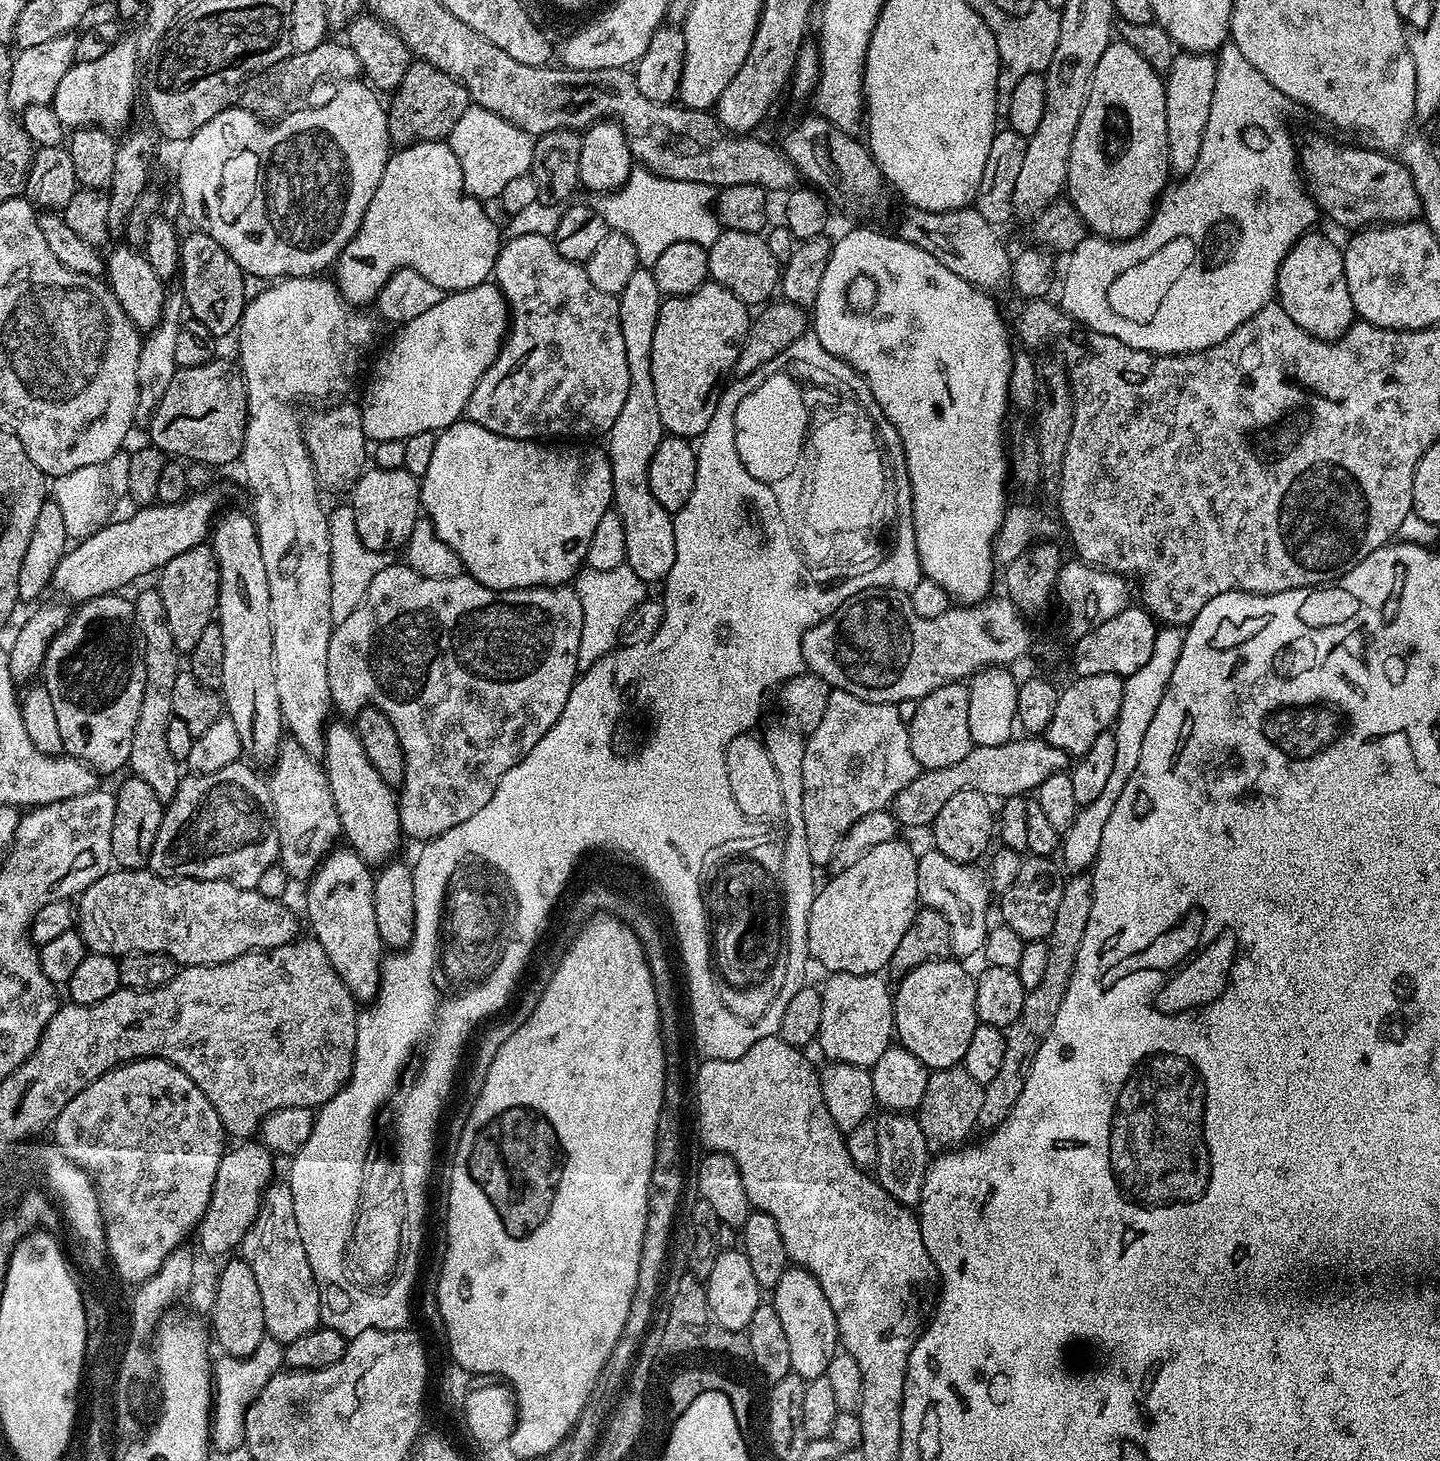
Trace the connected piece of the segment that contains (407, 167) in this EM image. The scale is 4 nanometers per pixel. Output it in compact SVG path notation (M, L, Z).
M444 140L422 142L389 155L382 182L378 182L378 190L374 190L358 230L334 261L334 283L344 299L357 306L371 305L386 278L403 268L418 270L422 278L434 282L445 294L461 292L485 283L495 273L501 243L501 229L486 218L481 201L465 193L462 166L454 158L454 150Z

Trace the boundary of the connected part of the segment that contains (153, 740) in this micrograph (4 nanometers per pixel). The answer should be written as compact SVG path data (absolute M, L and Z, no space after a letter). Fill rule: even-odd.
M154 588L142 591L138 598L135 597L134 606L137 628L144 647L146 686L143 687L142 705L130 746L127 767L132 768L130 772L133 777L146 782L154 790L154 794L160 801L167 802L174 798L176 787L182 779L181 765L174 758L174 754L170 754L170 746L167 745L166 739L166 729L173 719L174 681L180 671L180 665L178 665L180 653L170 632L159 591Z

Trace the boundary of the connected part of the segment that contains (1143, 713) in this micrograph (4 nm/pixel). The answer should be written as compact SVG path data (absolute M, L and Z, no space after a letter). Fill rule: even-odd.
M1161 627L1154 638L1154 651L1146 661L1146 666L1134 670L1134 674L1130 674L1124 680L1118 718L1111 729L1114 734L1114 742L1118 745L1118 751L1114 757L1114 770L1111 772L1109 780L1106 781L1102 794L1098 794L1098 798L1094 798L1094 802L1083 805L1077 811L1070 830L1063 833L1062 836L1059 855L1064 856L1062 864L1069 873L1087 873L1096 862L1096 855L1102 846L1102 829L1106 827L1110 813L1113 812L1130 774L1134 774L1134 766L1138 766L1138 757L1142 754L1142 742L1146 739L1146 729L1150 727L1150 721L1154 719L1154 714L1158 710L1158 702L1162 702L1162 698L1166 694L1170 674L1174 674L1174 666L1178 663L1178 654L1182 654L1183 641L1184 632L1179 627Z

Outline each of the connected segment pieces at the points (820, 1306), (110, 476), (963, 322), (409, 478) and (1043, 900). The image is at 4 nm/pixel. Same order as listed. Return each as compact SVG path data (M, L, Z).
M789 1266L782 1278L778 1278L778 1286L771 1289L770 1303L774 1310L778 1310L778 1318L788 1339L792 1372L805 1381L822 1376L826 1366L830 1366L830 1358L838 1351L840 1335L834 1310L830 1310L830 1302L826 1302L826 1294L818 1278L805 1268Z
M121 450L106 462L82 466L82 470L70 470L70 474L62 474L51 481L50 496L62 510L62 523L66 526L68 537L76 542L82 541L91 532L96 532L109 523L116 499L123 497L128 491L126 470L130 470L130 455Z
M856 228L848 232L832 245L830 262L826 262L826 274L822 274L822 286L818 286L818 298L810 316L818 342L834 358L846 362L864 379L870 400L882 406L882 414L890 418L890 426L902 442L906 458L906 470L910 478L912 495L912 521L914 522L914 542L918 542L918 558L923 579L933 580L946 592L949 598L964 606L979 604L989 599L988 591L992 588L992 575L998 572L998 565L992 559L992 543L1002 526L1004 513L1010 507L1008 484L1010 485L1010 457L1006 451L1006 428L1004 432L1004 415L1010 409L1008 383L1010 382L1012 355L1014 346L1008 341L1010 328L1004 325L1000 317L1000 308L989 293L975 288L970 282L958 278L934 254L926 254L918 246L901 240L899 235L887 236L884 232L875 232L872 228Z
M372 466L356 479L356 484L350 489L350 503L362 546L392 554L395 548L403 549L407 545L414 522L421 519L420 480L404 467L382 470Z
M1034 855L1021 859L1018 875L1014 877L1010 890L1006 890L999 897L999 919L1008 924L1010 930L1014 930L1014 934L1018 934L1026 942L1047 941L1050 930L1054 926L1054 918L1058 914L1058 905L1062 903L1065 879L1065 873L1055 859Z

